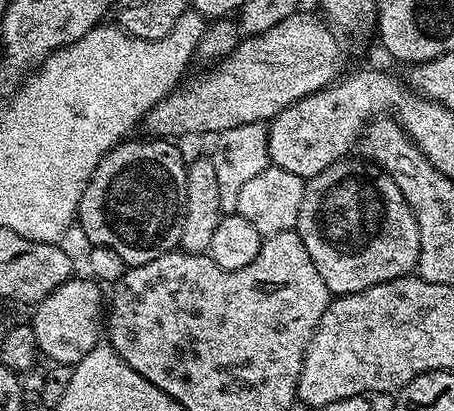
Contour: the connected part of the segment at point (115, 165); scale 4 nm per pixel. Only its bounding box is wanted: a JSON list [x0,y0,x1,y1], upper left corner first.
[77,137,188,267]

